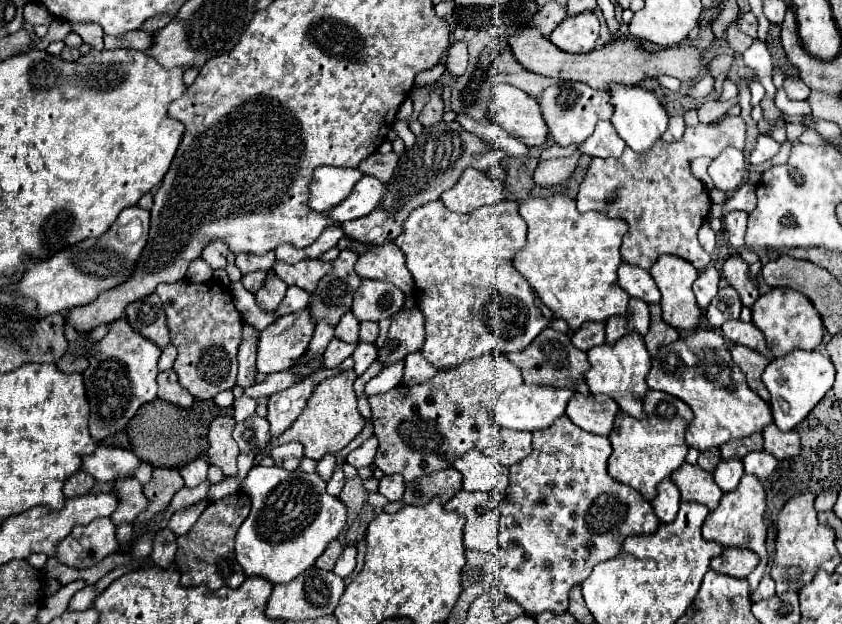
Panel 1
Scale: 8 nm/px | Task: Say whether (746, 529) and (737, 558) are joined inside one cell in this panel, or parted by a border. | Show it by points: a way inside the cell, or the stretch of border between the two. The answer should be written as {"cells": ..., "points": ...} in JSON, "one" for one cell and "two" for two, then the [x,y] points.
{"cells":"two","points":[[724,548],[745,548],[758,554],[760,563],[747,578]]}

